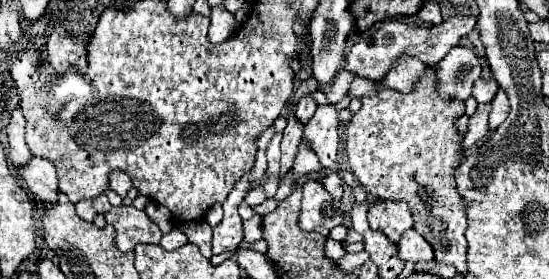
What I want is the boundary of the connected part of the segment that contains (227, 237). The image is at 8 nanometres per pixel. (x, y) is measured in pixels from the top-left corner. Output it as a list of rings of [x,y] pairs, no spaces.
[[[240,178],[240,182],[236,182],[234,190],[228,194],[228,198],[222,204],[224,218],[218,226],[212,228],[214,230],[214,238],[212,238],[212,252],[214,254],[230,252],[230,250],[238,248],[244,238],[242,218],[238,216],[238,204],[246,196],[246,188],[248,188],[248,178]]]

